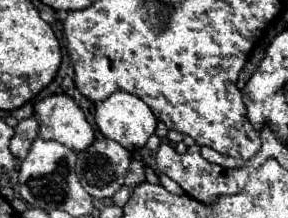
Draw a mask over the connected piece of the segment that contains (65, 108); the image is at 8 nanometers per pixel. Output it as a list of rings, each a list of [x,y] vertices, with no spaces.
[[[65,93],[53,94],[43,98],[34,104],[34,116],[41,124],[41,138],[45,140],[57,140],[73,150],[87,150],[91,142],[95,140],[95,130],[87,122],[85,112],[77,106],[77,102]]]

